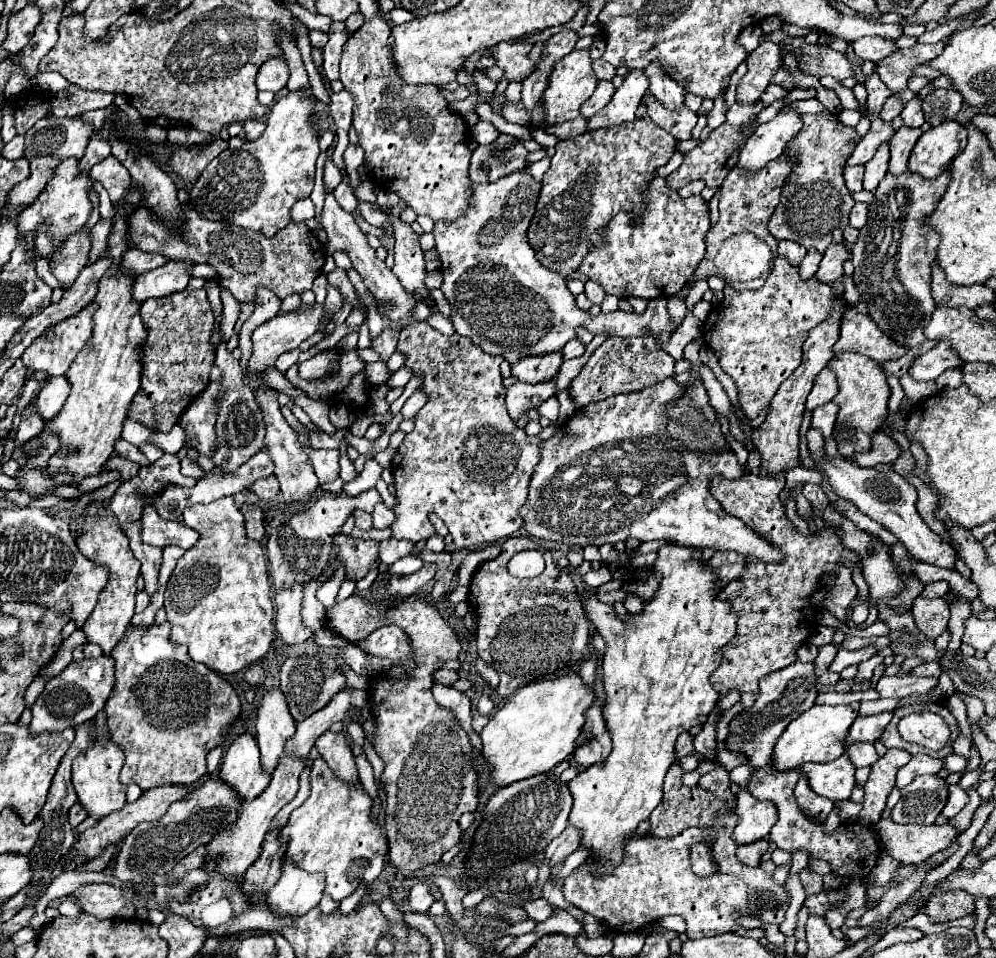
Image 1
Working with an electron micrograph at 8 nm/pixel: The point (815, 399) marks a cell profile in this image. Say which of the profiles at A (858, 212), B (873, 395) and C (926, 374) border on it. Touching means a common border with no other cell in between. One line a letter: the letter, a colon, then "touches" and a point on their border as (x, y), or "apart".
A: apart
B: touches (835, 380)
C: apart

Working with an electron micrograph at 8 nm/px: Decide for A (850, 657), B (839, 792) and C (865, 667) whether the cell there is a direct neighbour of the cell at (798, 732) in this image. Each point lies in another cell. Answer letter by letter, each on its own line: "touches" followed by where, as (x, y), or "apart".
A: apart
B: touches (821, 761)
C: apart

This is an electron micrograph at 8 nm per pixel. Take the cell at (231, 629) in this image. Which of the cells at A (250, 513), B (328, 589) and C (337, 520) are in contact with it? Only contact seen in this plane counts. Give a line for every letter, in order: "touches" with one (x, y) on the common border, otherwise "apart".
A: touches (244, 527)
B: apart
C: touches (268, 567)

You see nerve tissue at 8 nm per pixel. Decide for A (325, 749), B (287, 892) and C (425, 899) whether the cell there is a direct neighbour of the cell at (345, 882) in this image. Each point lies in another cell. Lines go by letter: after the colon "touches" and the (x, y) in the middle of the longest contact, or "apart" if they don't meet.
A: touches (336, 776)
B: touches (308, 873)
C: apart

